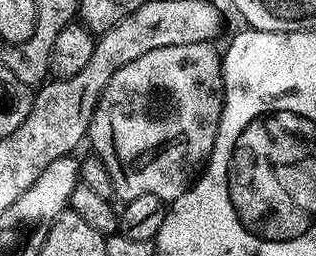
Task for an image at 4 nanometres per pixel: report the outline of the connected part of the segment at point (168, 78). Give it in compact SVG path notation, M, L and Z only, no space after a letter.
M198 42L197 44L173 44L172 46L162 46L153 48L129 64L125 68L117 70L109 80L109 84L103 89L103 95L95 106L95 111L91 117L91 129L89 131L90 149L98 154L109 172L109 180L113 180L115 198L120 203L129 200L137 200L137 196L157 196L161 201L168 204L175 201L177 196L186 192L188 185L194 183L197 175L204 169L205 163L211 156L211 150L215 146L215 137L219 131L219 118L223 114L223 59L220 51L214 50L211 42Z

